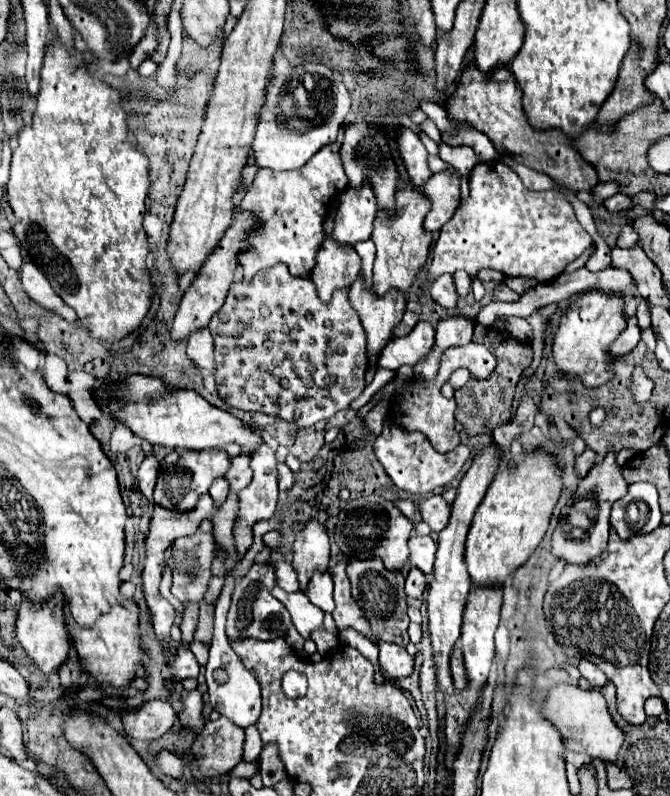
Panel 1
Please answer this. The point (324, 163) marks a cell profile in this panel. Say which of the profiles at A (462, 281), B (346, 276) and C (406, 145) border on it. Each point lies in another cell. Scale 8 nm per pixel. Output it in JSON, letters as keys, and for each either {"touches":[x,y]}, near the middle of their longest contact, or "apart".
{"A":"apart","B":{"touches":[321,246]},"C":"apart"}

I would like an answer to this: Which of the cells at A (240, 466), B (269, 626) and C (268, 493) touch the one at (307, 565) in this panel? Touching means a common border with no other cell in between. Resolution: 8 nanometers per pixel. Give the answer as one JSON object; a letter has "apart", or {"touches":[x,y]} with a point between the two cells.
{"A":"apart","B":"apart","C":"apart"}

